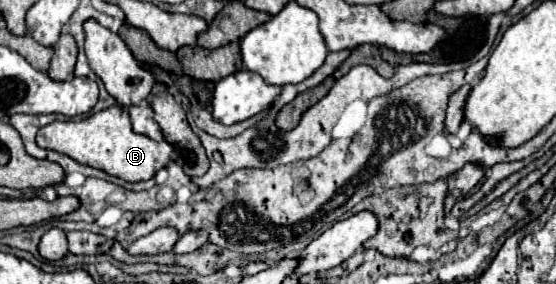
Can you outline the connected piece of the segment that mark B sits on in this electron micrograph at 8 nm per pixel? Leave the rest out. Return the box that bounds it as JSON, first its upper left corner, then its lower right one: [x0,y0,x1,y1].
[36,105,172,183]

